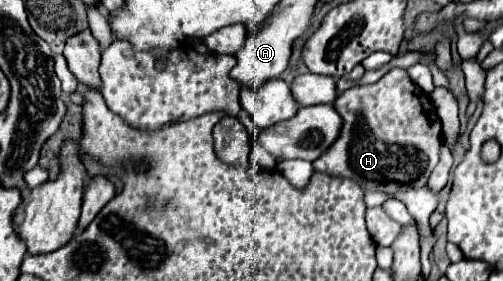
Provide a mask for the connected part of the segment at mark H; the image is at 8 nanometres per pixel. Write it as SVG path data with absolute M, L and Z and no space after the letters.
M395 67L372 85L356 85L340 93L334 101L334 107L344 123L336 143L332 143L332 147L324 151L320 159L312 161L314 171L322 171L332 177L352 179L360 183L364 191L384 191L390 195L394 195L396 191L420 189L426 185L432 169L438 163L442 123L429 95L412 82L406 69Z

